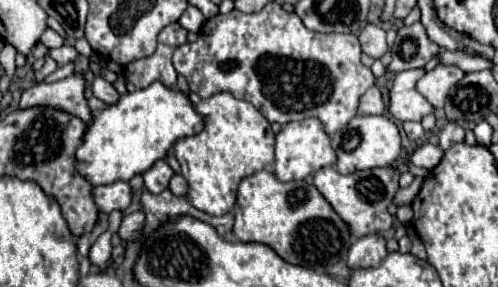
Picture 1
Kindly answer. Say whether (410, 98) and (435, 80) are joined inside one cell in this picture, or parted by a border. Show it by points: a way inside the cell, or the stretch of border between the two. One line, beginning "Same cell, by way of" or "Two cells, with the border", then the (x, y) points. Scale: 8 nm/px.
Two cells, with the border (426, 72), (426, 74), (417, 82), (416, 87), (417, 90), (433, 105), (433, 108), (436, 111)

